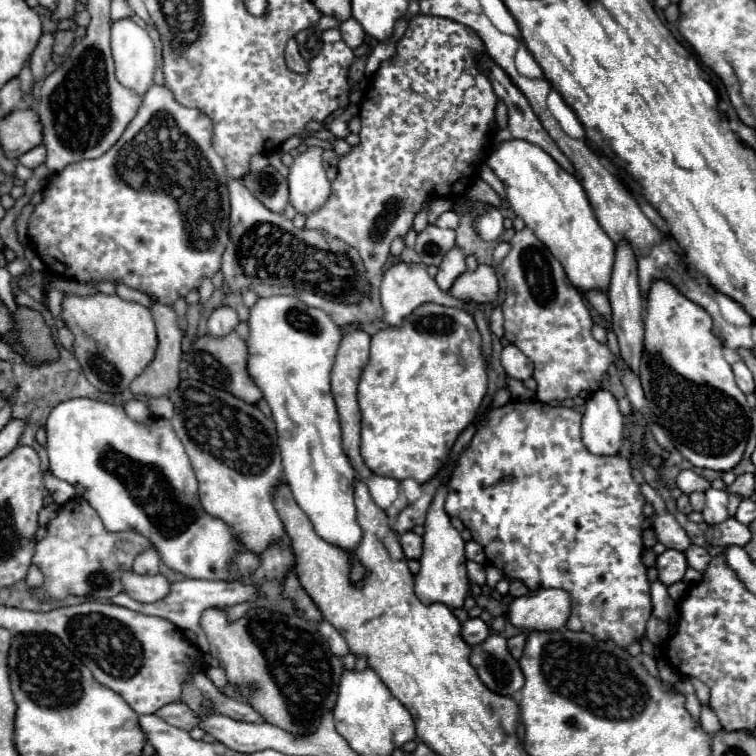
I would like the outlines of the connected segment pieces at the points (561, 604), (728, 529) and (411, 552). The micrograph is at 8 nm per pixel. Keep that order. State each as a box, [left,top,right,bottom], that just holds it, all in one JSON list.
[[510,589,570,631],[706,517,752,547],[400,531,422,559]]

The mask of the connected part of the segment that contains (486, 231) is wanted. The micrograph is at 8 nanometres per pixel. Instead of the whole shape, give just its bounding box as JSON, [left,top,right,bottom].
[474,207,504,241]

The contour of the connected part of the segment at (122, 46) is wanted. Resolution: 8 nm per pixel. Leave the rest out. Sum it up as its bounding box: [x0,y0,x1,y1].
[112,19,156,97]

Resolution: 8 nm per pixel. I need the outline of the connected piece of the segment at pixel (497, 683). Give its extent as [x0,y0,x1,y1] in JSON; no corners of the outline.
[470,633,524,697]

